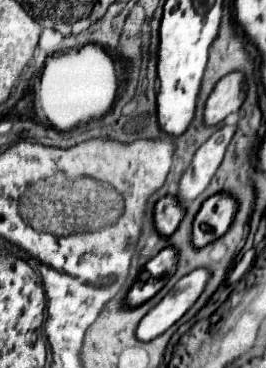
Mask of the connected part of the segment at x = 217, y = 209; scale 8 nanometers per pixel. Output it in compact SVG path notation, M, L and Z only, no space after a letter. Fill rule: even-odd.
M215 194L207 198L193 220L193 236L191 236L193 246L201 248L221 238L231 226L235 210L237 210L237 202L231 202L227 194Z

